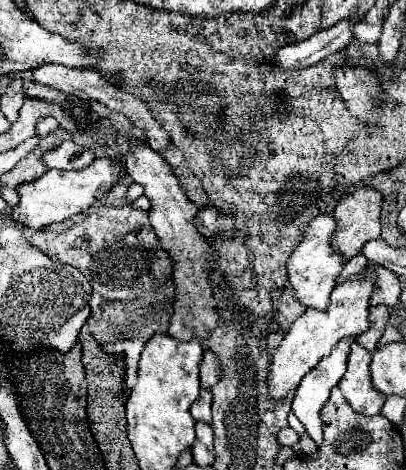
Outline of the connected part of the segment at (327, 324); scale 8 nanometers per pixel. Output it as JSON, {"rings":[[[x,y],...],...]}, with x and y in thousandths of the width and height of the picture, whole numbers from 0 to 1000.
{"rings":[[[906,560],[887,585],[872,585],[867,594],[833,606],[813,628],[813,653],[803,662],[783,657],[754,657],[744,674],[734,674],[690,738],[670,755],[670,777],[660,794],[660,819],[665,819],[665,845],[675,853],[700,849],[719,828],[734,823],[739,806],[788,772],[813,747],[828,738],[828,730],[857,713],[887,713],[911,696],[906,657],[911,657],[911,628],[921,619],[921,560]]]}

